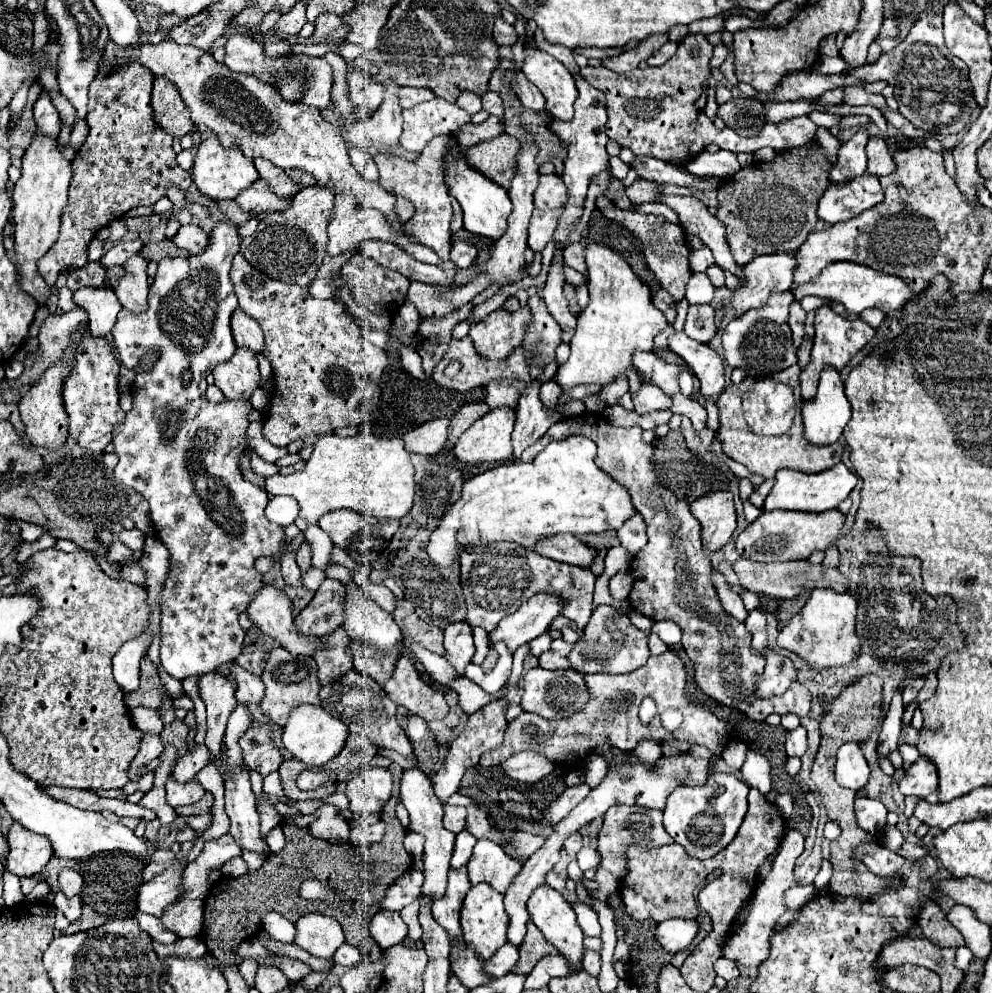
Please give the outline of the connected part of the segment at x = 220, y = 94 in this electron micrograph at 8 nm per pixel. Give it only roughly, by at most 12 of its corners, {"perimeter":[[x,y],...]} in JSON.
{"perimeter":[[108,40],[128,62],[178,86],[192,122],[282,170],[382,212],[396,196],[350,164],[336,124],[268,82],[176,42]]}

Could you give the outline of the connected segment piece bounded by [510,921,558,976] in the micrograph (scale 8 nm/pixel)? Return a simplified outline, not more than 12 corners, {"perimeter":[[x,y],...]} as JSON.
{"perimeter":[[528,921],[519,960],[510,972],[528,976],[558,950]]}

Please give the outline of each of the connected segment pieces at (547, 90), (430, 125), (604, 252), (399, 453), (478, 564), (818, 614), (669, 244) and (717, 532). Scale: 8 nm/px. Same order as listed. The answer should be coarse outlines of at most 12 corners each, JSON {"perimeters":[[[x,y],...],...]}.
{"perimeters":[[[526,50],[522,72],[544,94],[546,110],[574,118],[578,90],[562,62]],[[442,98],[402,112],[400,144],[420,154],[442,134],[454,134],[470,114]],[[588,240],[590,304],[564,392],[606,386],[668,328],[620,254]],[[324,434],[304,470],[264,480],[300,504],[304,532],[348,508],[404,518],[402,438]],[[514,548],[462,554],[470,626],[488,634],[538,592],[578,634],[596,576]],[[814,590],[778,634],[810,670],[860,652],[856,600]],[[596,208],[640,242],[660,286],[680,302],[692,276],[682,226],[664,216]],[[730,492],[696,498],[690,512],[706,550],[720,550],[736,530]]]}

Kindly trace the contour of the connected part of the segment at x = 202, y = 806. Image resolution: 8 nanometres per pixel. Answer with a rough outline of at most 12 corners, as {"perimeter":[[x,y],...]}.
{"perimeter":[[206,792],[196,804],[176,808],[176,814],[206,814],[212,794]]}

